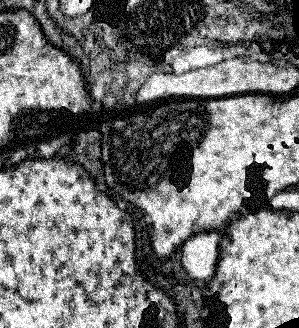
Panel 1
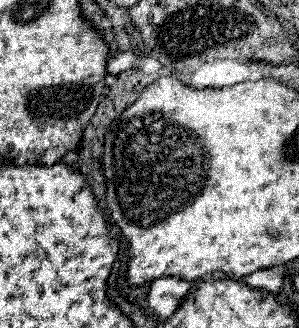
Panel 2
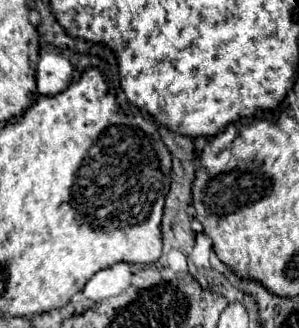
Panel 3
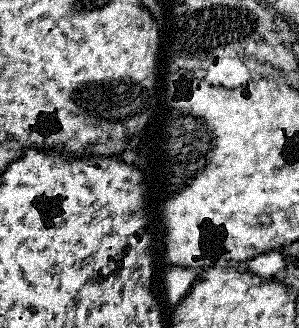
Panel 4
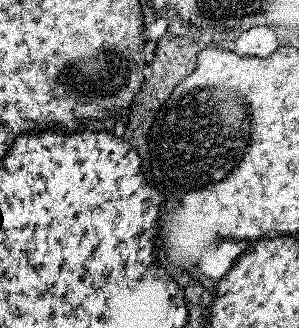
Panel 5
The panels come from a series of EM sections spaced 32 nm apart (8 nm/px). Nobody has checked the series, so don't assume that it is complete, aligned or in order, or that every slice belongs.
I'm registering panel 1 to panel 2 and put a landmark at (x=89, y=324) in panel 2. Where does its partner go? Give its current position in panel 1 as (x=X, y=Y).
(x=136, y=304)

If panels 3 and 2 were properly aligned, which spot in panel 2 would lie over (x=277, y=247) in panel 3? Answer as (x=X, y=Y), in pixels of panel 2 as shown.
(x=43, y=35)

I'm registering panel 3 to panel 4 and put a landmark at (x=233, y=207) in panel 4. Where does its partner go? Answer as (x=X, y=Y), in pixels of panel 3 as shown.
(x=21, y=183)

